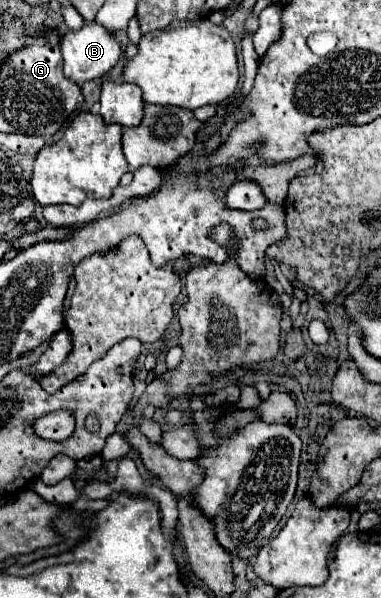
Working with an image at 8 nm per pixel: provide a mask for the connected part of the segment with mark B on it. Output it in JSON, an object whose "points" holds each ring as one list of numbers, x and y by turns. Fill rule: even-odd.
{"points":[[95,21,85,23,79,31,67,31,61,39,61,53,65,59,65,77,79,85,103,77,109,69,113,69,119,63,119,59,125,57,121,43,103,25]]}

